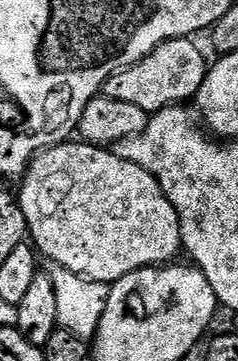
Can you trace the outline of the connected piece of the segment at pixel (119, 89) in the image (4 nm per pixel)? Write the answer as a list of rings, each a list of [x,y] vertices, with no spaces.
[[[189,38],[163,42],[158,48],[151,50],[147,58],[135,62],[135,66],[127,66],[123,71],[107,78],[103,95],[115,98],[115,102],[131,102],[139,106],[139,110],[150,114],[192,101],[203,86],[207,71],[205,56],[193,43]]]

